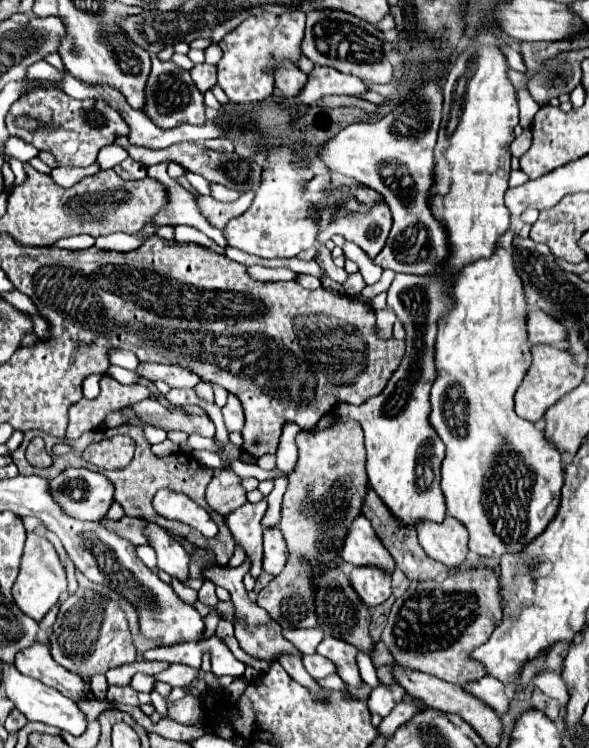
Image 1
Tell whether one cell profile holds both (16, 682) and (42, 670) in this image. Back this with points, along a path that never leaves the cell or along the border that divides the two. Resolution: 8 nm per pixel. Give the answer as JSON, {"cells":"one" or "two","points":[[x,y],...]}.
{"cells":"two","points":[[14,663],[17,670],[21,671],[21,674],[36,678],[47,686],[52,686],[54,689],[59,690],[67,698],[72,698],[76,701]]}

